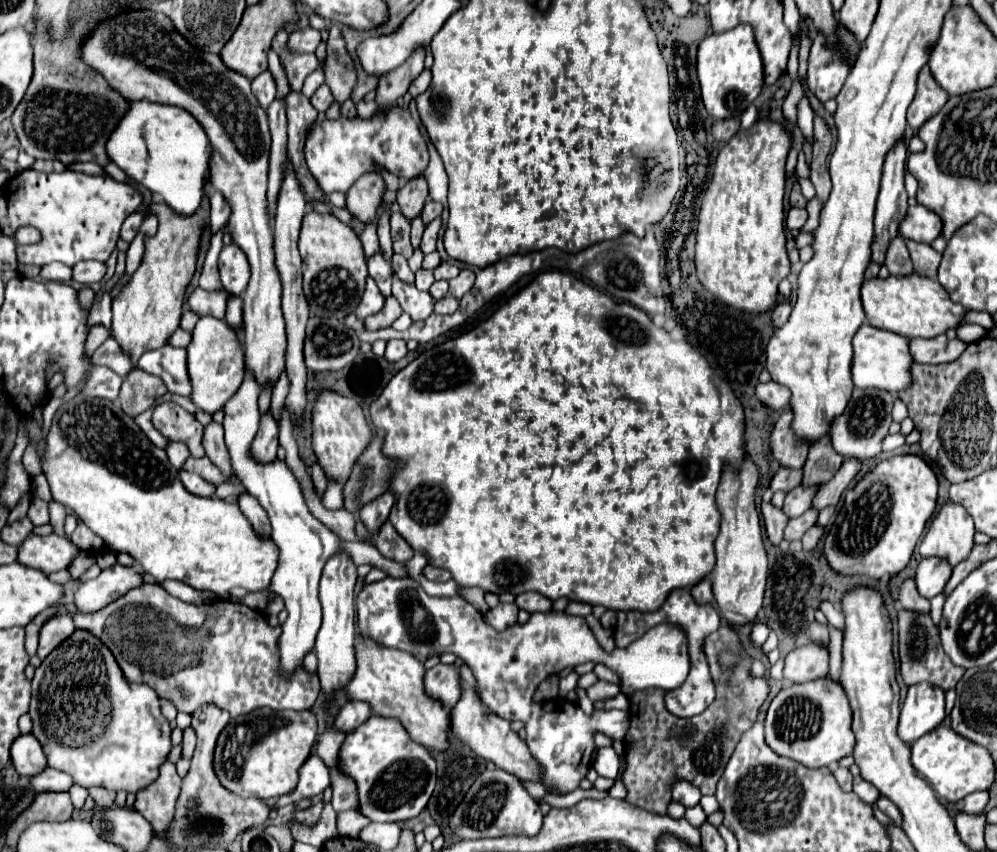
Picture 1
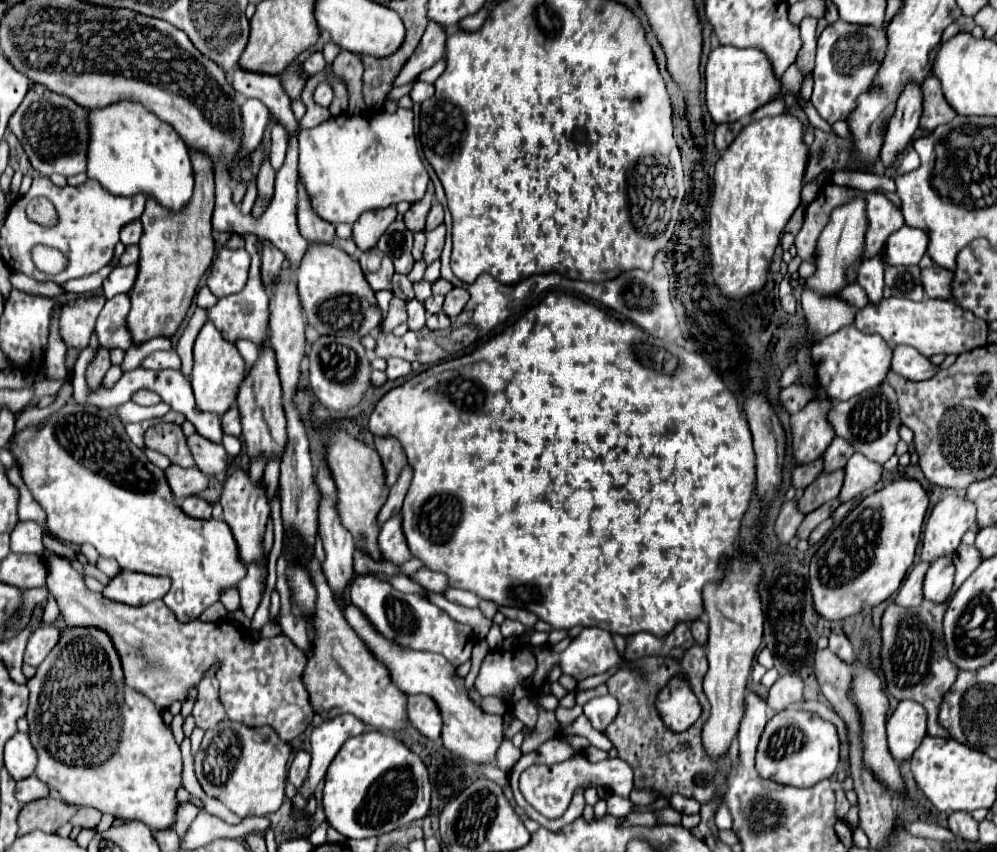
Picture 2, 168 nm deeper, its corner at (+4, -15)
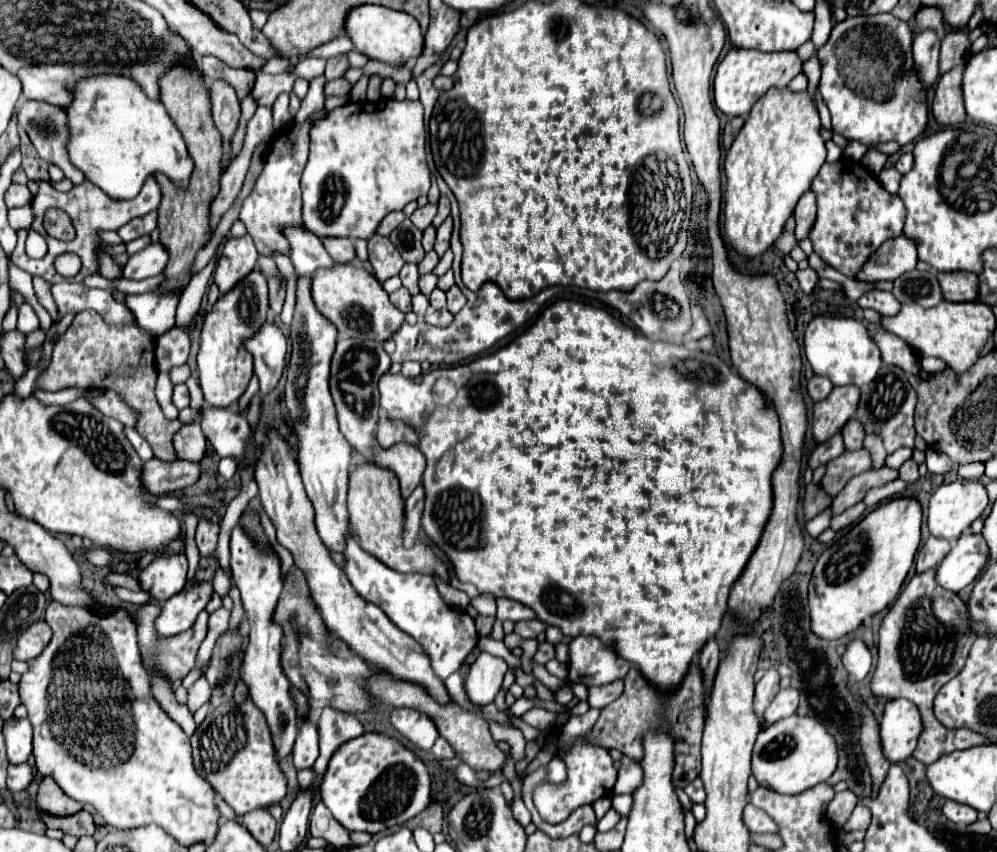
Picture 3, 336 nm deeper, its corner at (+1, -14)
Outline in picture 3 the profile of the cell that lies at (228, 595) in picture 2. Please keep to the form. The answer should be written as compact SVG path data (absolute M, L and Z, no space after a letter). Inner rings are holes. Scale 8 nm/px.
M217 570L217 574L215 574L215 578L213 578L213 588L215 588L215 592L223 598L223 596L229 596L229 592L231 592L231 588L233 588L233 584L231 584L231 578L229 578L229 574L225 572L225 570Z

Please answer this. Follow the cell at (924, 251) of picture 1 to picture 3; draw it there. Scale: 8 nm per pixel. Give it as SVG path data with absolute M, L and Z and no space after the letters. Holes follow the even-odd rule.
M947 272L937 274L943 298L947 302L973 302L977 300L977 276L971 272Z

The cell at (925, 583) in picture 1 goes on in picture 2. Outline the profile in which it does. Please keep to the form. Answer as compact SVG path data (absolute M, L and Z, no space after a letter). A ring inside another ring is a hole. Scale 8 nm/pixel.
M950 555L932 561L928 575L924 579L924 597L942 603L950 597L954 585L954 563Z

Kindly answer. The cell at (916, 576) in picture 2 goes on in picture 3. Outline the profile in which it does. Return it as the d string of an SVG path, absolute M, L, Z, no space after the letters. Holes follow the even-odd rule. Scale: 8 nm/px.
M929 536L929 540L925 542L925 546L919 550L917 554L917 562L915 562L915 572L917 574L923 574L931 568L935 568L943 558L945 554L949 552L951 544L947 540L941 540L941 538L933 538Z

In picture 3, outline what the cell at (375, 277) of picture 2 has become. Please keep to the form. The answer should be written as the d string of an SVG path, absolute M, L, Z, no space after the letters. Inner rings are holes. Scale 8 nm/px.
M371 236L369 238L369 262L373 266L373 274L379 282L385 282L391 276L397 276L401 266L405 264L395 246L385 236Z

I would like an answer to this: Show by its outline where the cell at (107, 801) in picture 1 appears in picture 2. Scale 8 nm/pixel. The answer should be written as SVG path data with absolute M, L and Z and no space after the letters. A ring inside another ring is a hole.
M80 807L78 813L70 819L70 823L72 823L72 825L78 825L78 827L82 827L82 829L92 829L92 827L98 825L100 817L102 817L100 811L90 809L90 807Z

